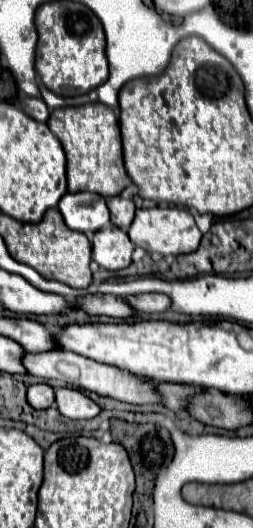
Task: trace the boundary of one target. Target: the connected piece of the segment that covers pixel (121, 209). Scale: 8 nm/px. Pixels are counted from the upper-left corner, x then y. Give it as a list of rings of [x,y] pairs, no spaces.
[[[117,196],[117,198],[107,200],[107,206],[111,210],[111,222],[117,224],[119,228],[127,226],[123,230],[129,230],[131,222],[133,222],[133,216],[135,216],[135,204],[133,204],[133,200]]]

